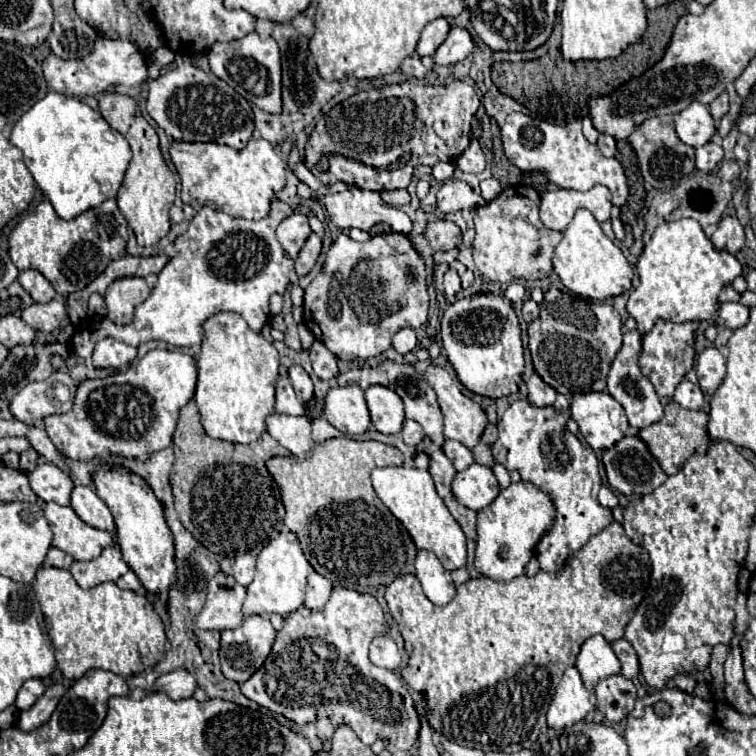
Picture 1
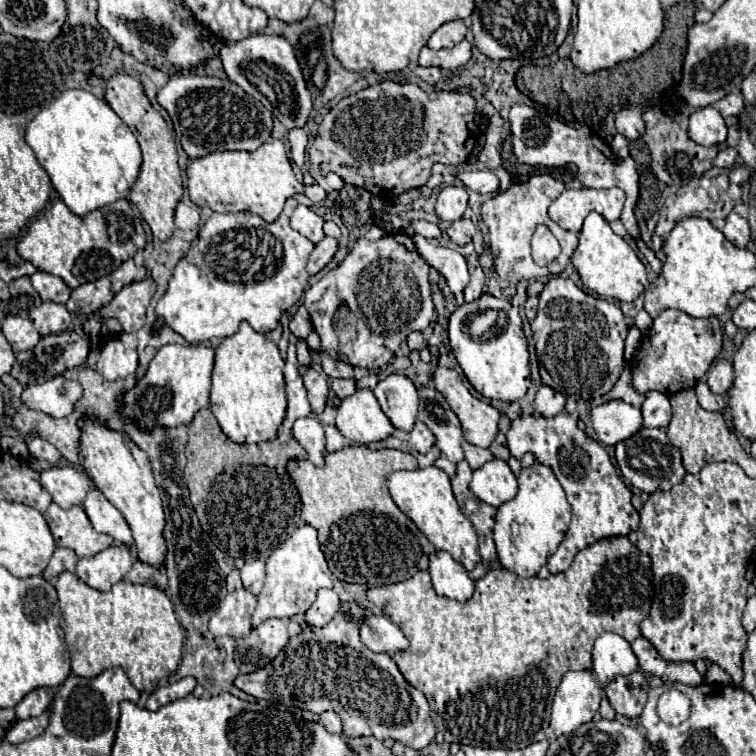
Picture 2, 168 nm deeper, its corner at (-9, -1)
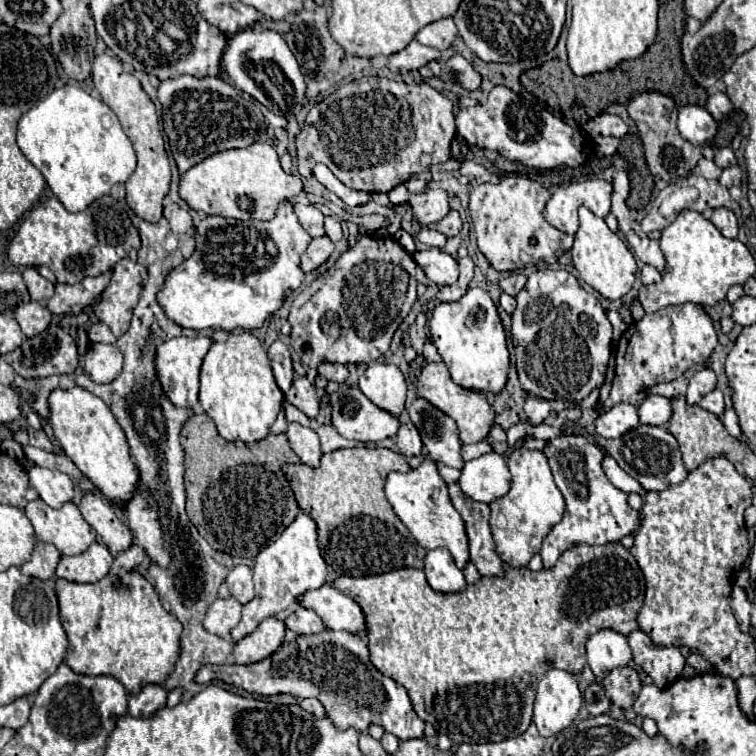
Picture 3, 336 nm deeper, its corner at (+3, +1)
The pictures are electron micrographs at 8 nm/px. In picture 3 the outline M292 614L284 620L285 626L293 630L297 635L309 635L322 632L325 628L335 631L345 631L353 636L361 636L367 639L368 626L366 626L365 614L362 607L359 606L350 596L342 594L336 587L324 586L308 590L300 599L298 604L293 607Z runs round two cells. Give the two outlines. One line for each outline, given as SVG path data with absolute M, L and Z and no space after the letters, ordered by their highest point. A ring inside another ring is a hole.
M324 583L318 589L308 590L298 599L298 604L316 612L325 628L367 639L368 626L362 607L336 587Z
M297 604L293 609L294 612L283 622L297 635L317 634L325 629L325 624L322 623L320 616L311 608Z

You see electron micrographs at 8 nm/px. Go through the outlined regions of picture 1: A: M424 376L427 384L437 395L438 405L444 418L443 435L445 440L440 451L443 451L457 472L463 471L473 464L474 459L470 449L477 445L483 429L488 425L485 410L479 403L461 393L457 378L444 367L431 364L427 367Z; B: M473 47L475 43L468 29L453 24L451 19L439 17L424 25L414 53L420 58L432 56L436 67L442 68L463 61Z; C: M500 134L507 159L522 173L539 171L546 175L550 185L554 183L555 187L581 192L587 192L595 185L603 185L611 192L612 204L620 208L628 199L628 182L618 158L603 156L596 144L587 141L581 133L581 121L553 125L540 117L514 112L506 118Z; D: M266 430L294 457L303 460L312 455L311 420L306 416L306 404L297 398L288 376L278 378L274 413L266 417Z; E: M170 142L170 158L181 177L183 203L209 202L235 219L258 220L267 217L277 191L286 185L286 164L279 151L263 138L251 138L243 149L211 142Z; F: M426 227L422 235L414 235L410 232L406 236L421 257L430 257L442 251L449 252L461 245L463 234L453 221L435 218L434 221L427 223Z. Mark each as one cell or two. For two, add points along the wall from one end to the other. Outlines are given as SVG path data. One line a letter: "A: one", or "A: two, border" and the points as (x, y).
A: two, border (445, 438), (458, 440), (469, 450)
B: two, border (453, 24), (448, 30), (446, 37), (434, 50), (432, 56)
C: one
D: two, border (274, 412), (290, 414), (305, 416)
E: one
F: one

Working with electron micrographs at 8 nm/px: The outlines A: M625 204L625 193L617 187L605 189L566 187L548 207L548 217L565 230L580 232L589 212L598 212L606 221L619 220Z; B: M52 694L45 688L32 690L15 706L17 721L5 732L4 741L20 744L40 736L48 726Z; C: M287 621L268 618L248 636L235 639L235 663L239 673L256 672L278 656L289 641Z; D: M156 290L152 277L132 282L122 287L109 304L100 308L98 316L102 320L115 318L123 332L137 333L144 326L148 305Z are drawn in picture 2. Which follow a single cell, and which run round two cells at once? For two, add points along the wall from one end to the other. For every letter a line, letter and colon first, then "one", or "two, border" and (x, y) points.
A: one
B: two, border (48, 709), (40, 715), (17, 721)
C: one
D: one

